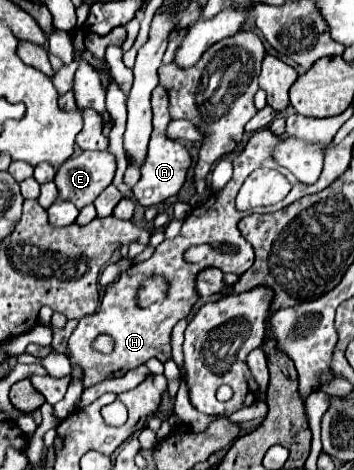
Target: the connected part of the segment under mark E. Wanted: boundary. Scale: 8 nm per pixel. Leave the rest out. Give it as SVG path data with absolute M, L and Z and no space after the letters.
M109 150L83 152L77 158L69 158L57 168L55 184L59 188L59 198L73 202L77 208L95 202L113 182L115 168L115 156Z

